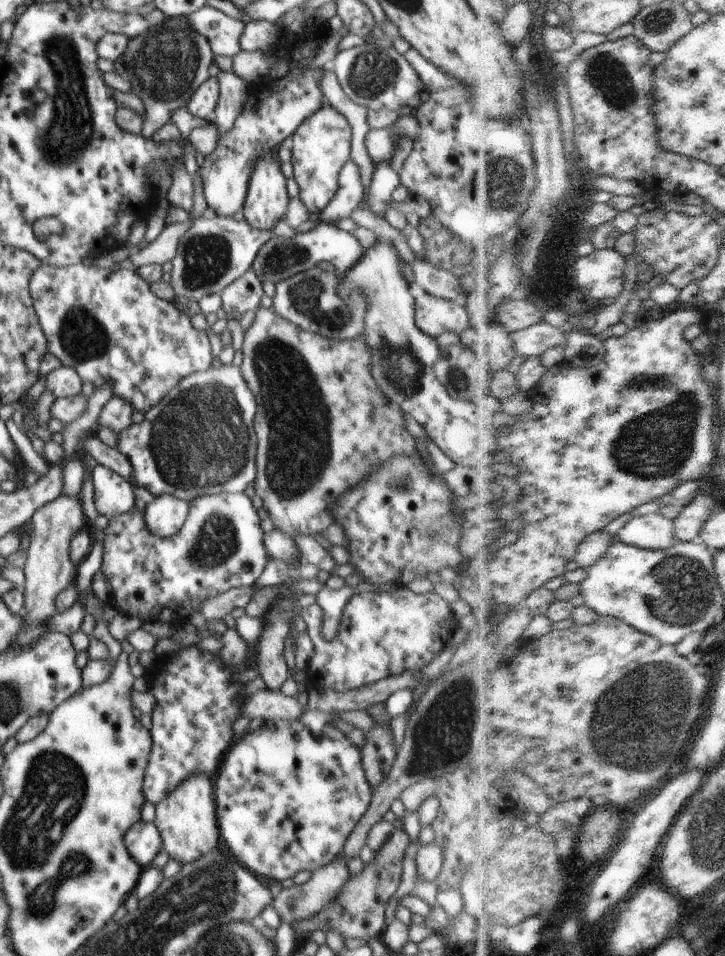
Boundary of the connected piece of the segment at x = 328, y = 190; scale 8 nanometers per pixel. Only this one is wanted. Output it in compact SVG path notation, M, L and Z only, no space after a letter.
M322 105L292 135L293 177L299 186L299 197L310 214L321 213L338 190L340 169L351 156L351 126L346 117L332 105Z

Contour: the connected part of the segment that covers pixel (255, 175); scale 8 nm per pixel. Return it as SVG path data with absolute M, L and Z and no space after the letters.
M270 155L256 160L242 208L248 226L272 232L272 228L285 219L289 203L286 180L281 163Z

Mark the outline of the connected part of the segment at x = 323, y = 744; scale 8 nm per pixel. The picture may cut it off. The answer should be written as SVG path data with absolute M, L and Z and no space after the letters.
M300 719L265 721L265 724L256 731L247 731L241 739L236 740L226 751L224 760L220 763L219 770L213 777L213 794L216 804L216 816L220 835L226 840L230 852L234 859L239 861L244 867L255 872L258 877L282 881L285 878L294 878L298 872L314 872L318 868L329 865L340 853L346 839L356 828L364 813L373 805L374 790L368 784L362 764L360 748L352 745L346 734L335 726L325 725L318 738L310 731Z

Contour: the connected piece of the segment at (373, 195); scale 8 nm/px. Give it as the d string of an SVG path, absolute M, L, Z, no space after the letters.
M388 162L378 164L373 170L370 186L366 190L368 210L374 212L376 216L384 217L392 199L392 192L400 186L400 183L400 176L394 172L391 164Z

